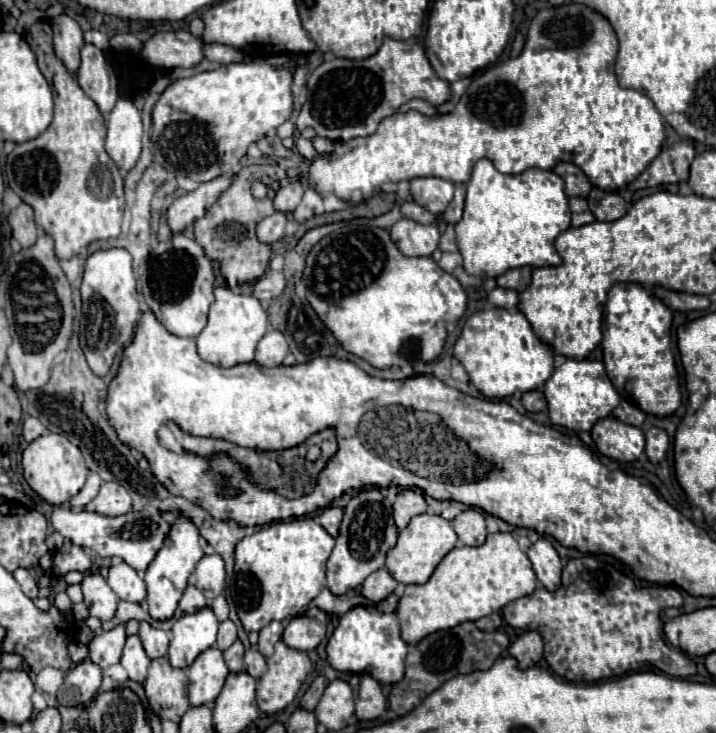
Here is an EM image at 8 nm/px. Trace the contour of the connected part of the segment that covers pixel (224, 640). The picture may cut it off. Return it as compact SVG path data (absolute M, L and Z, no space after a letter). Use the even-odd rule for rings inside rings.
M224 620L220 622L220 628L218 628L218 640L216 640L216 648L220 650L226 650L232 646L232 642L236 640L236 626L232 620Z

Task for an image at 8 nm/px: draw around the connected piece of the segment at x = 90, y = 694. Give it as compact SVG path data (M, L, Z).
M84 660L66 672L64 684L58 690L58 702L64 706L78 706L90 702L102 684L102 670L92 660Z

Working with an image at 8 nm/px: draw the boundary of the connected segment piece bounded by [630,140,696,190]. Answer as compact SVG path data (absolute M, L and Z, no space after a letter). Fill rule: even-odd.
M676 142L670 148L664 148L658 158L630 184L632 190L638 188L650 188L650 186L662 186L662 184L674 184L688 180L690 164L694 160L696 152L694 146L688 142Z

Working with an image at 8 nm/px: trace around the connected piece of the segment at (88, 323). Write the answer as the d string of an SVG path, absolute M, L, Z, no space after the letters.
M124 248L96 250L86 260L82 292L82 320L80 320L80 344L88 366L96 376L104 376L114 358L132 342L134 326L140 318L136 280L132 272L132 256Z

